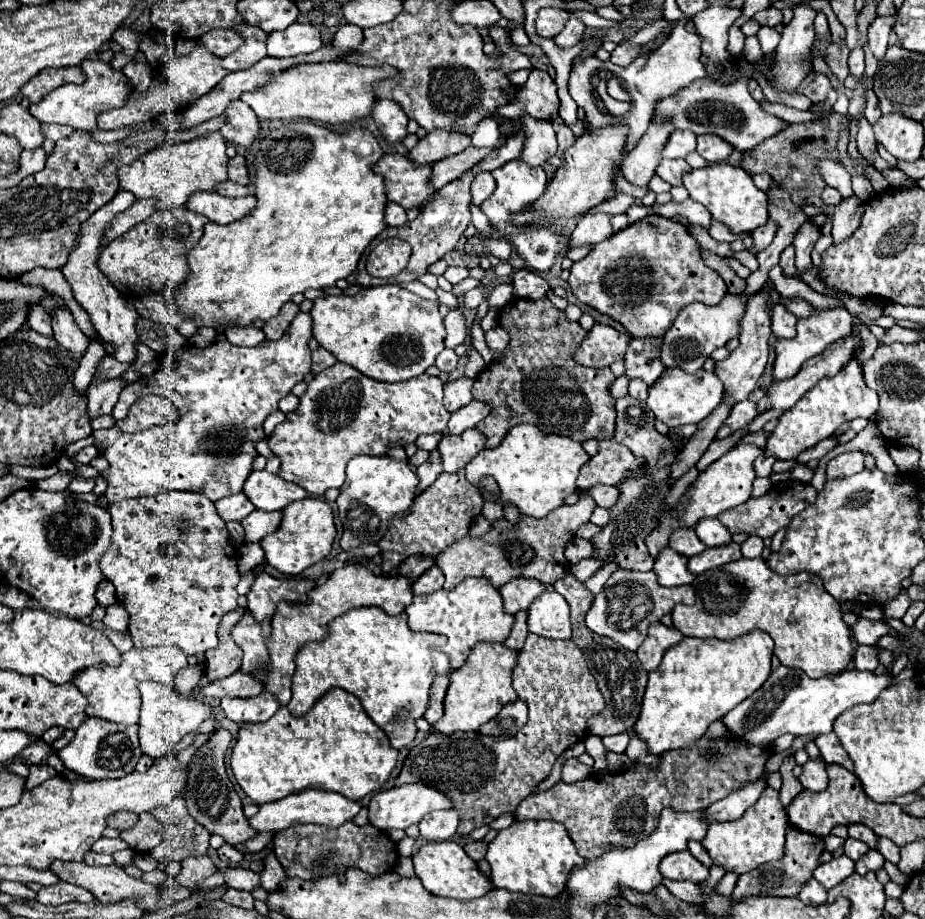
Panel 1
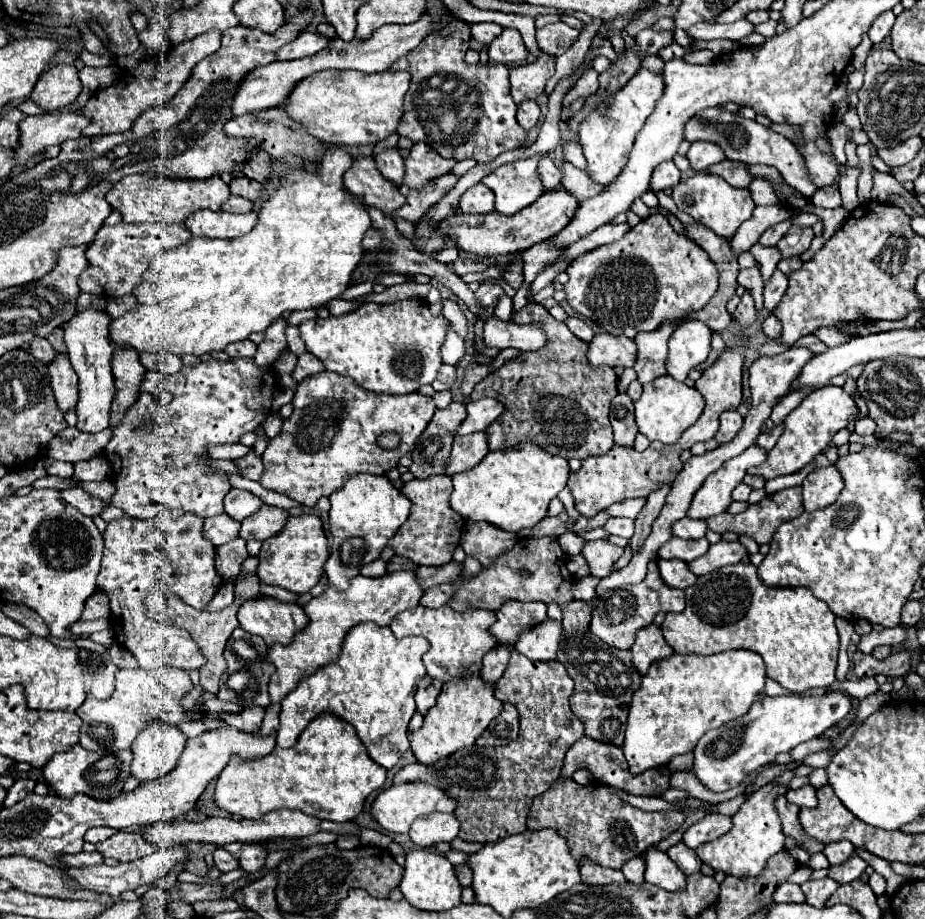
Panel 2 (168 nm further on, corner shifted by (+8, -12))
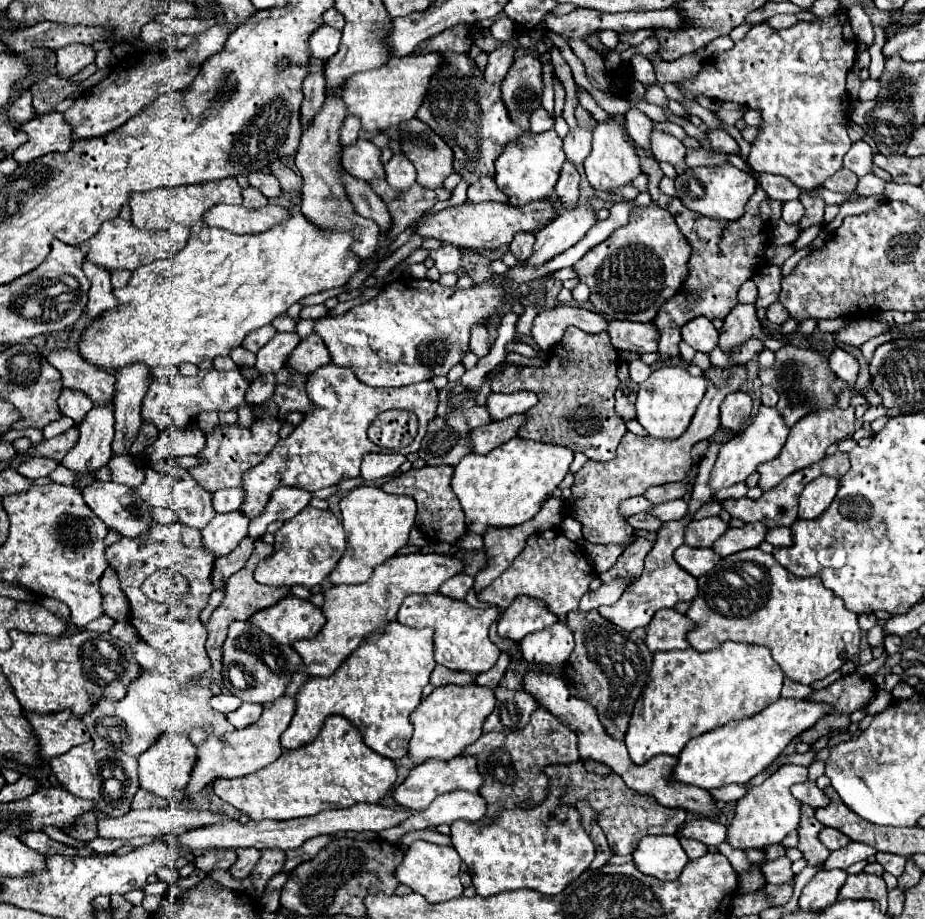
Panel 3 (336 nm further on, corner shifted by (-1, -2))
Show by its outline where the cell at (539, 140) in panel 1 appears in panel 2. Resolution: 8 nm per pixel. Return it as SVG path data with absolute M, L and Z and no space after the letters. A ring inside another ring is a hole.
M544 155L540 159L538 173L540 173L544 189L558 189L560 187L560 171L558 171L558 167L552 163L552 159L548 155Z

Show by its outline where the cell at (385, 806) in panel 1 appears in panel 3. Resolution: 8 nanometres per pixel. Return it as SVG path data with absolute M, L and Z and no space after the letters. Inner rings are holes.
M457 755L449 761L441 761L441 759L427 759L421 765L415 765L409 773L409 777L393 791L393 799L405 807L405 809L417 809L423 811L431 805L431 801L437 795L449 793L453 789L467 789L467 791L479 791L483 783L481 773L477 771L477 757L471 755Z

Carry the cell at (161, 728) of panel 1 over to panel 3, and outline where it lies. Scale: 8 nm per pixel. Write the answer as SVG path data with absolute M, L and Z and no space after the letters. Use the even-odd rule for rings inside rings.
M163 735L153 747L139 757L139 781L141 789L167 799L171 805L187 805L191 799L185 795L185 787L191 779L191 771L197 761L197 747L185 735Z

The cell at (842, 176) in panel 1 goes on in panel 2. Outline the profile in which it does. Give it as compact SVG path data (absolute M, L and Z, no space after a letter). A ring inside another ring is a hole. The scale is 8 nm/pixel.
M708 107L702 109L700 113L696 113L684 129L684 139L688 141L710 141L722 147L724 155L732 161L742 161L742 163L762 163L762 165L772 165L780 171L780 175L784 177L786 183L790 183L794 189L798 189L804 197L812 197L820 187L814 185L806 165L804 165L804 157L800 155L798 147L786 139L784 135L772 131L770 127L764 127L760 123L756 123L754 119L746 119L740 113L730 113L724 111L722 107Z

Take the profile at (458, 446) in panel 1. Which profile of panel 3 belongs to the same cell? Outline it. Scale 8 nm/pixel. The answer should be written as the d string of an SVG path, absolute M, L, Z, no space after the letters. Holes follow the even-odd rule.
M511 415L509 419L491 421L489 425L475 429L473 435L471 435L473 451L485 455L491 449L503 445L505 441L517 437L517 431L519 431L521 425L525 425L525 421L527 421L527 415Z

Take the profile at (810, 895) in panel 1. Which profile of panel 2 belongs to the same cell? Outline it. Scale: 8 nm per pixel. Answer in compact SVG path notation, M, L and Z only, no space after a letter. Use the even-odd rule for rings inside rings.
M790 881L782 883L774 893L774 903L804 903L806 897L800 889L800 885L794 885Z

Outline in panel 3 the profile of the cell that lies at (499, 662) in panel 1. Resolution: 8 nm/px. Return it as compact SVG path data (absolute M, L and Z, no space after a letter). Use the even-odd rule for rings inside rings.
M475 683L467 687L455 687L445 685L439 689L433 689L433 693L417 705L417 709L411 713L411 725L413 725L413 737L409 741L409 759L419 765L429 757L439 759L453 759L465 751L467 745L475 741L475 737L481 735L483 719L493 711L495 707L495 695L487 687L479 687Z

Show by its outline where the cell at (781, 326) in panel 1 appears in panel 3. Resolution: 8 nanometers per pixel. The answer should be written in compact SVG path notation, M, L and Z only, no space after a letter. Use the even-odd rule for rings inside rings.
M773 303L771 307L767 307L767 321L769 323L773 323L773 325L781 325L781 323L785 323L785 319L789 317L789 313L787 313L787 309L781 305L781 303Z

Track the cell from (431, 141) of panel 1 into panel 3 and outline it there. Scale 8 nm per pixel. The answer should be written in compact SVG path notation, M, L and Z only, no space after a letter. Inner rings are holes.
M409 119L407 123L399 123L395 127L387 127L383 129L383 133L389 139L397 139L401 143L401 151L403 155L415 165L417 169L417 183L421 187L427 189L435 189L439 187L451 173L453 173L453 151L451 147L423 121L419 119Z

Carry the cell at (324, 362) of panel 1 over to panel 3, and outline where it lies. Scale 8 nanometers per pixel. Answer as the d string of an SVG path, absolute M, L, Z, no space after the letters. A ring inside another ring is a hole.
M311 333L309 337L301 339L299 345L295 347L295 351L291 353L291 359L297 367L299 373L313 373L317 367L321 365L327 365L331 359L329 359L329 351L323 343L323 339L317 335L317 333Z

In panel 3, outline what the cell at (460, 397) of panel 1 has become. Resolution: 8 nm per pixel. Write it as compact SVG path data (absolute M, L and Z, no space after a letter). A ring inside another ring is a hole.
M471 407L467 411L455 411L447 419L435 417L429 423L427 435L421 443L419 457L427 465L451 465L455 467L461 457L473 451L471 429L489 423L491 415L487 407Z

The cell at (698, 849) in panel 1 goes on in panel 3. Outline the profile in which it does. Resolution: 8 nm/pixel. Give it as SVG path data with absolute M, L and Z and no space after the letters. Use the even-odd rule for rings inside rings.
M679 839L679 841L681 841L681 847L689 859L697 859L707 853L707 845L703 845L699 841L693 841L693 839Z

